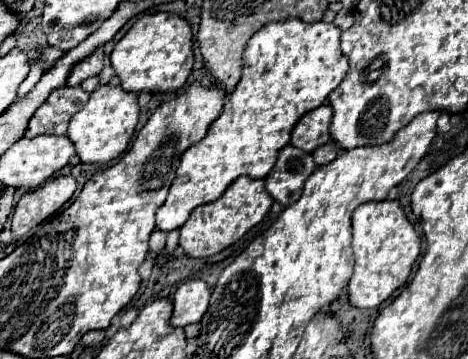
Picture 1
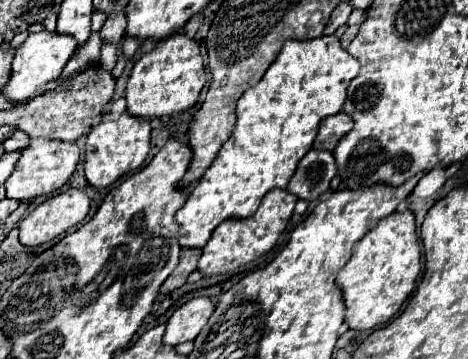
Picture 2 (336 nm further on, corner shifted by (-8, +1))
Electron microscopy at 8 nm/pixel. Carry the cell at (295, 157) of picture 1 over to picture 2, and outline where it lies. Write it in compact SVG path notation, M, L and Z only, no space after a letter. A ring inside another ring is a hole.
M310 150L298 164L296 174L288 184L288 192L300 200L312 202L324 196L330 188L330 180L336 176L334 156L328 150Z

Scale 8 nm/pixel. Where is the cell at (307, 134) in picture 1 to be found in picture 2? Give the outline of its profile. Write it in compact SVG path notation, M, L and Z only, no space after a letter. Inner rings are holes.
M338 112L336 116L328 116L320 122L318 136L314 140L314 148L318 150L334 150L342 136L346 136L354 126L354 120L346 112Z

